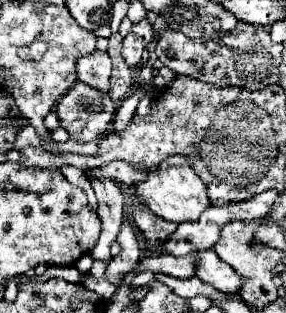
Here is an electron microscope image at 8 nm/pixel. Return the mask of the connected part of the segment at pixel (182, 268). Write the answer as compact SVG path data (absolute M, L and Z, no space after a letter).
M200 251L184 255L184 257L172 257L170 253L160 257L146 257L140 261L136 271L156 271L164 275L172 275L176 279L190 279L196 273L196 257Z

